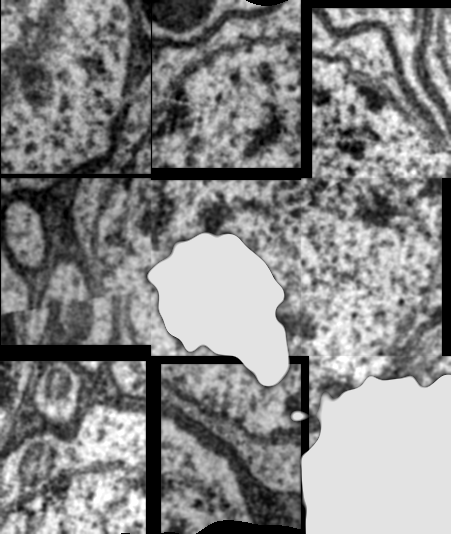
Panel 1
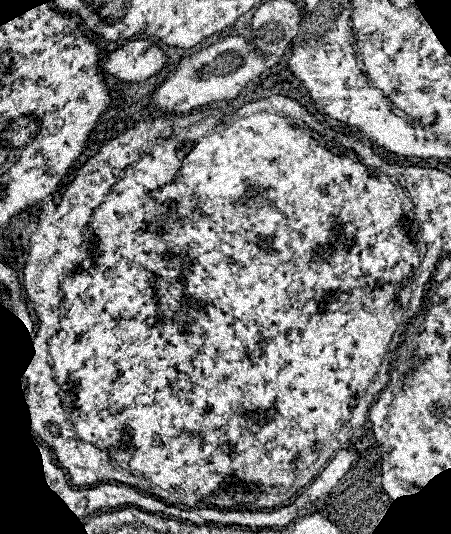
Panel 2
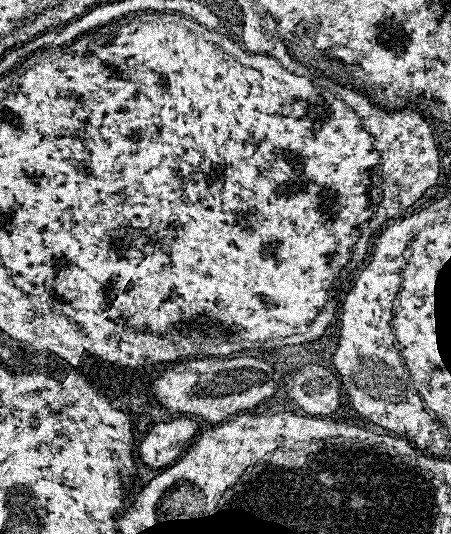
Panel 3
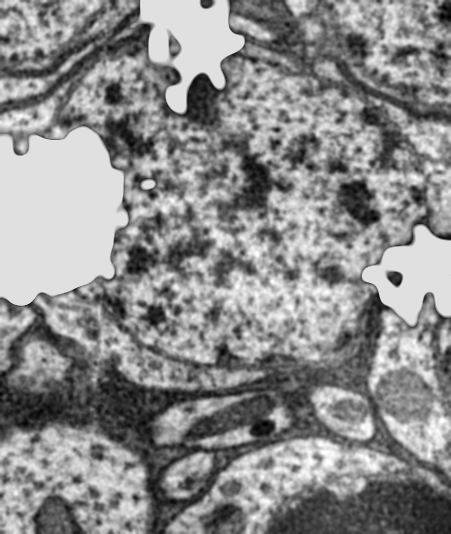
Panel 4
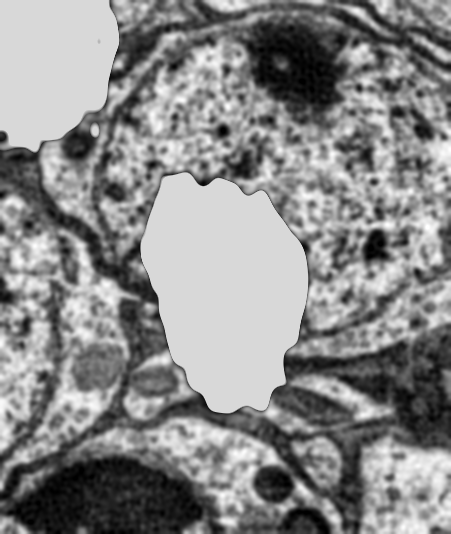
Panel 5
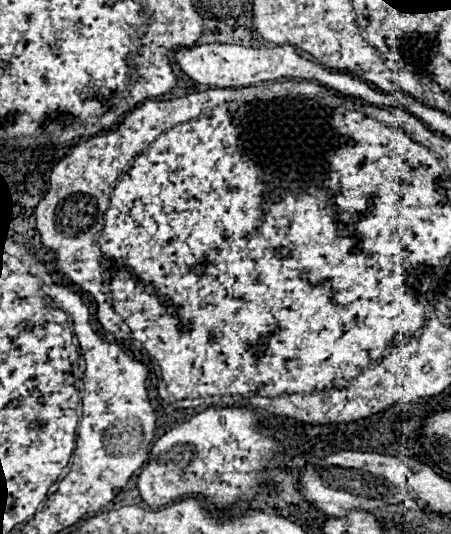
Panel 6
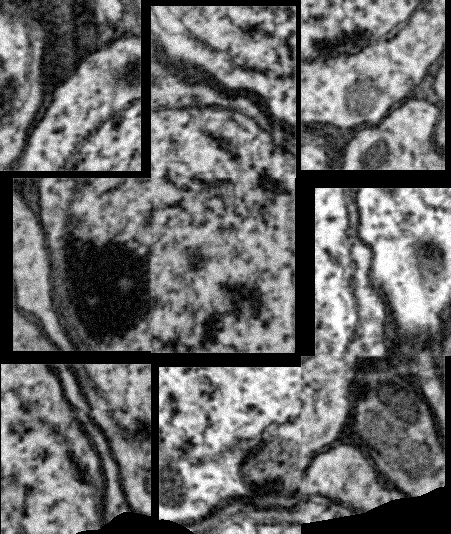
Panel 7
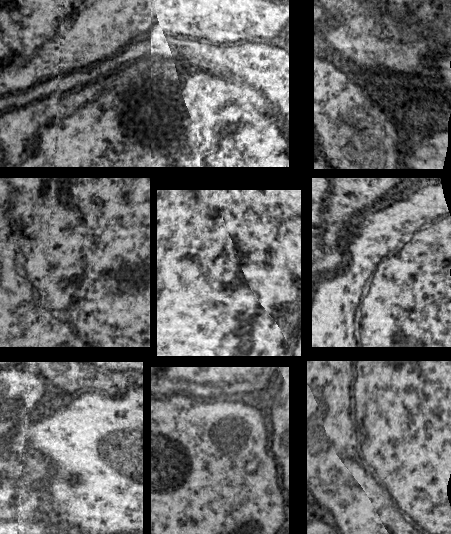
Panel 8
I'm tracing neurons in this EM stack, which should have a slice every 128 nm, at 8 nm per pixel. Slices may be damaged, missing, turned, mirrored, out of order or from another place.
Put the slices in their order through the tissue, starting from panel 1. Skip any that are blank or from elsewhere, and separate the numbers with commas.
1, 2, 3, 4, 5, 6, 7, 8

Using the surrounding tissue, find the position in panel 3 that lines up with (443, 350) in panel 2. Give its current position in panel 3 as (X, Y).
(362, 47)

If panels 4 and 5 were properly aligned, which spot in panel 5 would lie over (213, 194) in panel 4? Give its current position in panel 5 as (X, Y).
(295, 177)

